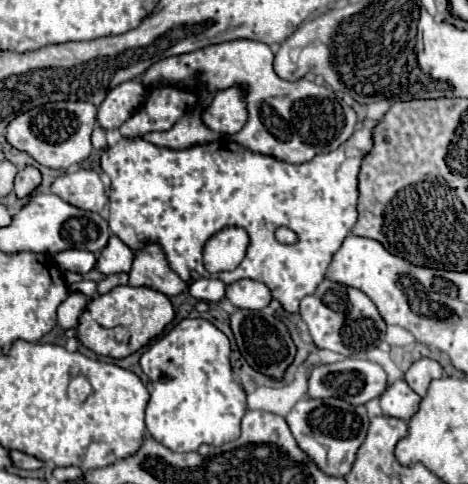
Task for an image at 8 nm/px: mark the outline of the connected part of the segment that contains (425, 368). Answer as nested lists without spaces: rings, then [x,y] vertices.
[[[420,358],[416,360],[408,372],[404,374],[404,380],[408,382],[408,386],[418,394],[418,396],[424,396],[426,390],[428,390],[428,384],[434,380],[434,378],[442,378],[444,376],[444,370],[442,366],[436,362],[436,360],[430,360],[430,358]]]

